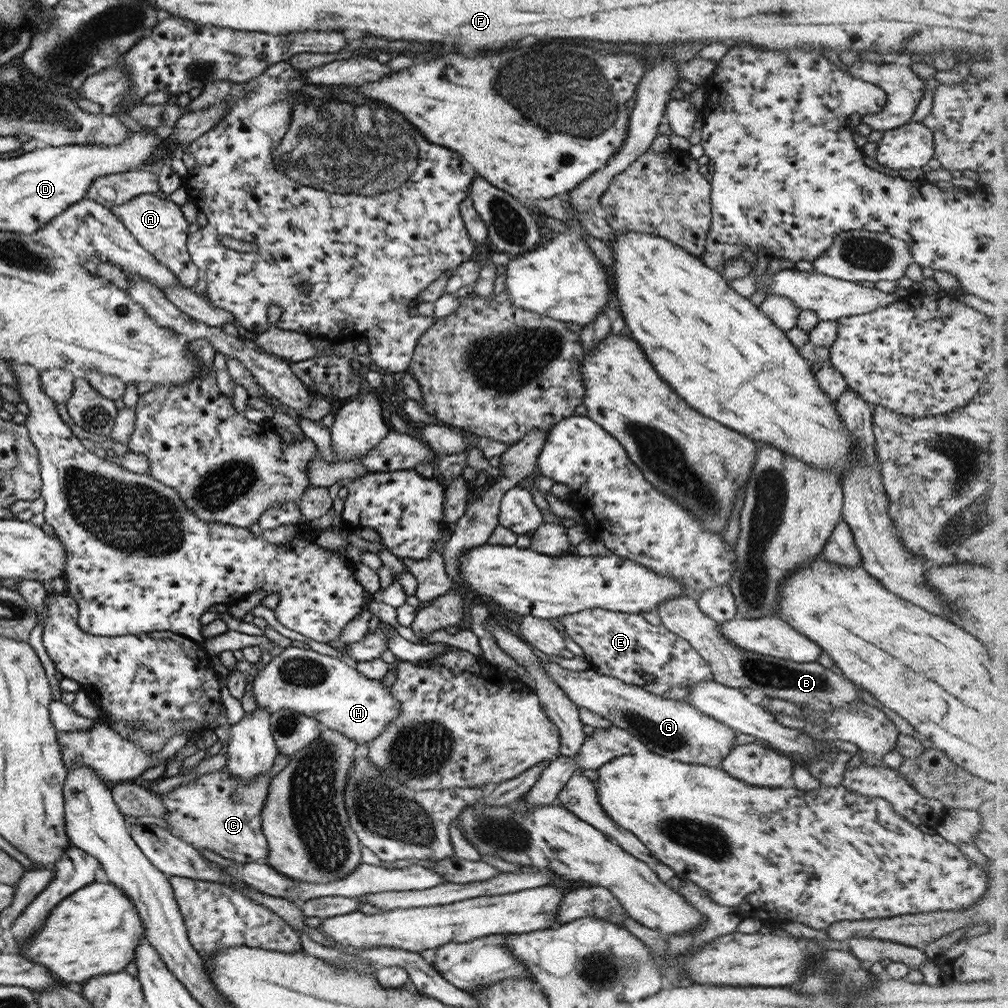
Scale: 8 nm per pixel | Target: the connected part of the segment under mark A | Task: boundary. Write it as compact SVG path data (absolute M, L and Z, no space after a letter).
M139 194L119 206L110 206L114 217L133 235L137 244L144 248L155 260L168 268L175 276L177 284L192 289L199 288L201 276L198 268L192 263L186 249L188 237L187 226L180 206L169 198L162 199L154 194Z

